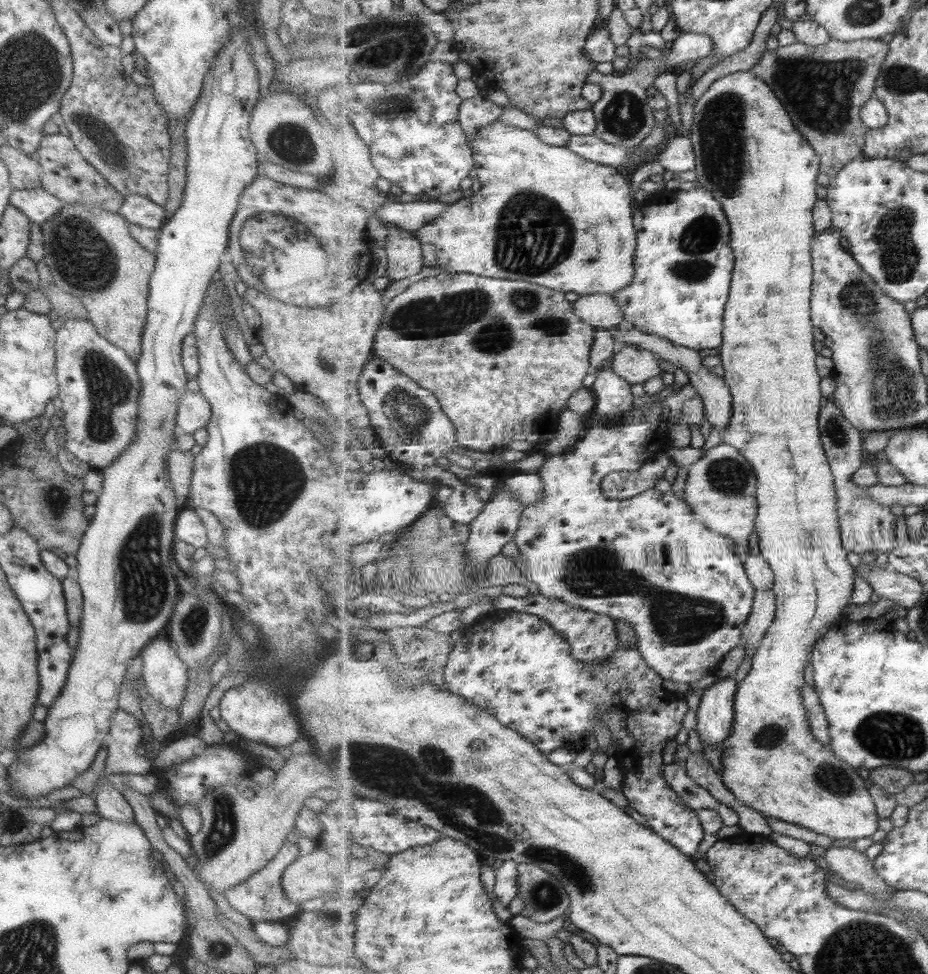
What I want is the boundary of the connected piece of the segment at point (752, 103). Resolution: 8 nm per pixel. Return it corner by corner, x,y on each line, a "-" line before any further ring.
752,70
734,72
723,76
715,84
709,87
709,90
695,102
693,124
689,134
693,141
696,154
695,172
697,182
702,188
718,198
723,211
727,214
732,229
732,248
736,256
736,268
732,277
732,287
730,299
725,307
724,316
724,342
719,352
722,357
722,366
725,373
723,377
730,386
733,397
733,416
729,420
724,432
721,435
722,442
727,443
739,449
739,452
746,456
758,477
758,504
759,514
756,520
756,534
759,538
759,549
765,560
771,565
775,572
775,587
773,591
777,597
777,610
773,624
769,626
767,634
763,636
763,644
753,656
751,669
747,676
738,684
738,696
735,704
735,725
733,733
721,750
723,754
723,774
721,778
727,788
735,793
735,796
743,804
759,811
763,816
777,818
783,822
804,827
813,830
817,834
831,836
835,840
851,838
856,841
859,838
873,836
879,830
879,814
876,808
873,795
870,788
867,788
865,779
859,775
858,769
847,761
838,758
831,752
830,746
823,745
811,732
809,717
807,717
806,706
803,705
802,689
806,687
803,670
807,659
812,660
815,645
831,632
835,622
837,623
843,610
851,603
853,596
853,582
855,582
856,571
853,570
851,562
847,560
848,550
843,544
842,528
839,518
838,489
834,472
832,471
830,460
826,454
826,448
823,446
822,430
820,428
820,412
822,411
821,402
821,376
817,370
817,350
815,350
815,325
812,321
812,296
814,287
814,261
812,260
812,245
817,238
814,226
814,209
819,200
817,196
817,176
821,168
821,159
815,149
809,144
806,136
799,132
797,125
791,118
790,112
787,112
786,105
779,100
774,89
767,84
765,80
759,77

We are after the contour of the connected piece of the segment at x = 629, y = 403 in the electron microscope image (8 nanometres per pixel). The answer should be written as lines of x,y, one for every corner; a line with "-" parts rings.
601,366
591,390
595,397
593,411
602,416
619,417
634,407
635,398
631,394
631,383
612,369
604,370

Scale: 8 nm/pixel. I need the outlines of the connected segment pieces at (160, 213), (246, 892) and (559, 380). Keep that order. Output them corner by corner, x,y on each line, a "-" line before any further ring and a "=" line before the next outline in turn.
137,195
125,196
116,214
119,214
127,224
152,230
159,230
167,219
161,206
145,196
=
283,841
275,856
267,862
263,868
254,872
250,877
247,877
243,882
231,887
223,894
232,908
237,912
245,915
251,924
259,921
276,921
287,916
293,916
295,912
304,909
306,906
299,903
291,903
285,895
283,895
283,887
281,887
281,874
284,868
287,868
299,856
299,849
295,843
=
444,272
433,278
421,280
405,291
394,296
386,302
387,310
383,315
383,328
379,327
377,331
374,355
381,356
389,364
401,370
403,374
410,376
415,382
418,382
423,388
430,389
438,396
443,412
450,417
458,432
458,444
471,448
471,450
480,455
494,456
503,446
511,444
513,440
527,440
534,433
542,433
542,420
547,418
553,422
558,422
558,417
567,407
569,398
581,390
581,381
590,372
592,349
594,348
596,332
595,327
587,324
575,312
575,303
566,298
566,292
555,291
551,288
545,288
543,285
532,284
525,280
504,280
498,277
476,276
475,274
461,273
451,275

